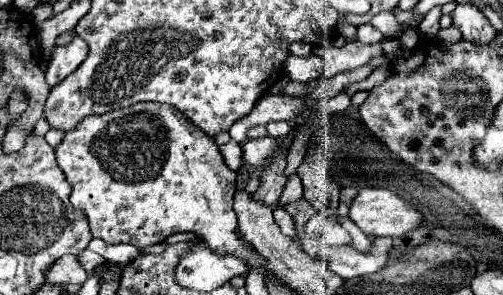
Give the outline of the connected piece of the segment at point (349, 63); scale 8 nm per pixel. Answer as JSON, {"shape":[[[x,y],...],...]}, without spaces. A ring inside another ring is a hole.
{"shape":[[[385,36],[383,40],[379,40],[375,44],[361,44],[359,40],[351,40],[343,48],[335,48],[333,44],[319,46],[315,50],[315,54],[319,54],[325,60],[325,72],[321,78],[327,80],[327,78],[335,76],[337,72],[353,70],[357,66],[371,62],[377,56],[383,56],[383,42],[391,40],[391,38],[395,38],[395,36]]]}

